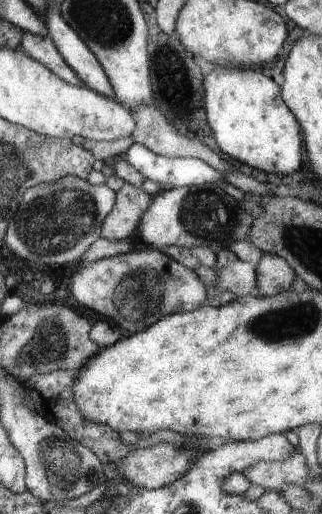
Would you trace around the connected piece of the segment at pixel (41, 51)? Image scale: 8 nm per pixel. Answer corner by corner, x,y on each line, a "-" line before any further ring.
22,31
20,49
30,58
36,59
46,68
53,71
64,82
76,86
83,85
78,76
75,75
75,72
64,62
64,59
60,56
48,36
43,37
28,31

